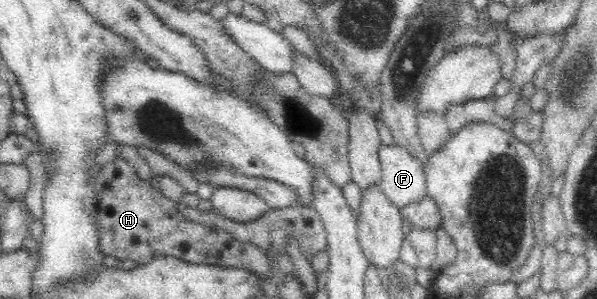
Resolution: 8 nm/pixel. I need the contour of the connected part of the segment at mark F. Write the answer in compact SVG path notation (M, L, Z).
M399 146L379 147L380 187L397 208L426 195L426 174L420 162Z

